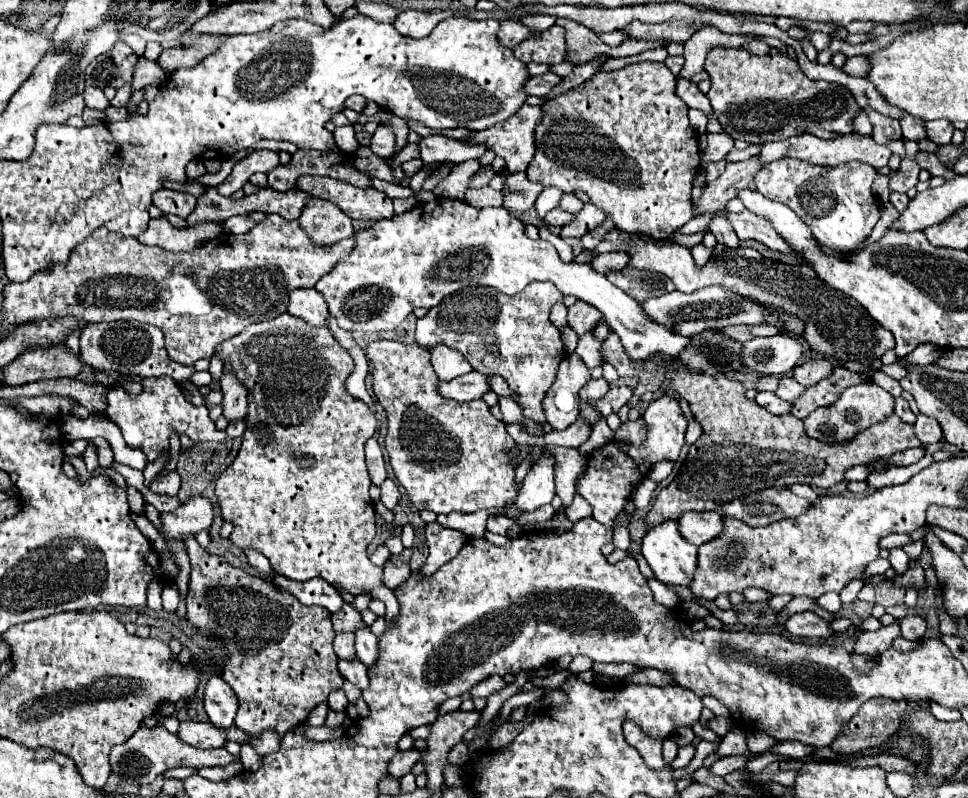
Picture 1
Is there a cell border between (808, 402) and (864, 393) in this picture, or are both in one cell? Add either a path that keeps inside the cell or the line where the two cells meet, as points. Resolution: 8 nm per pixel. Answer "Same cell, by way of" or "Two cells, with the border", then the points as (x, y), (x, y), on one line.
Two cells, with the border (803, 419), (806, 419), (814, 410), (833, 404), (844, 393), (846, 388), (867, 382), (868, 380)

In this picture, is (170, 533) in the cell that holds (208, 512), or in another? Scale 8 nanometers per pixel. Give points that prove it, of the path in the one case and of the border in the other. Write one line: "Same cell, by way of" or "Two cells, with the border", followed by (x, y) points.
Same cell, by way of (205, 519)

